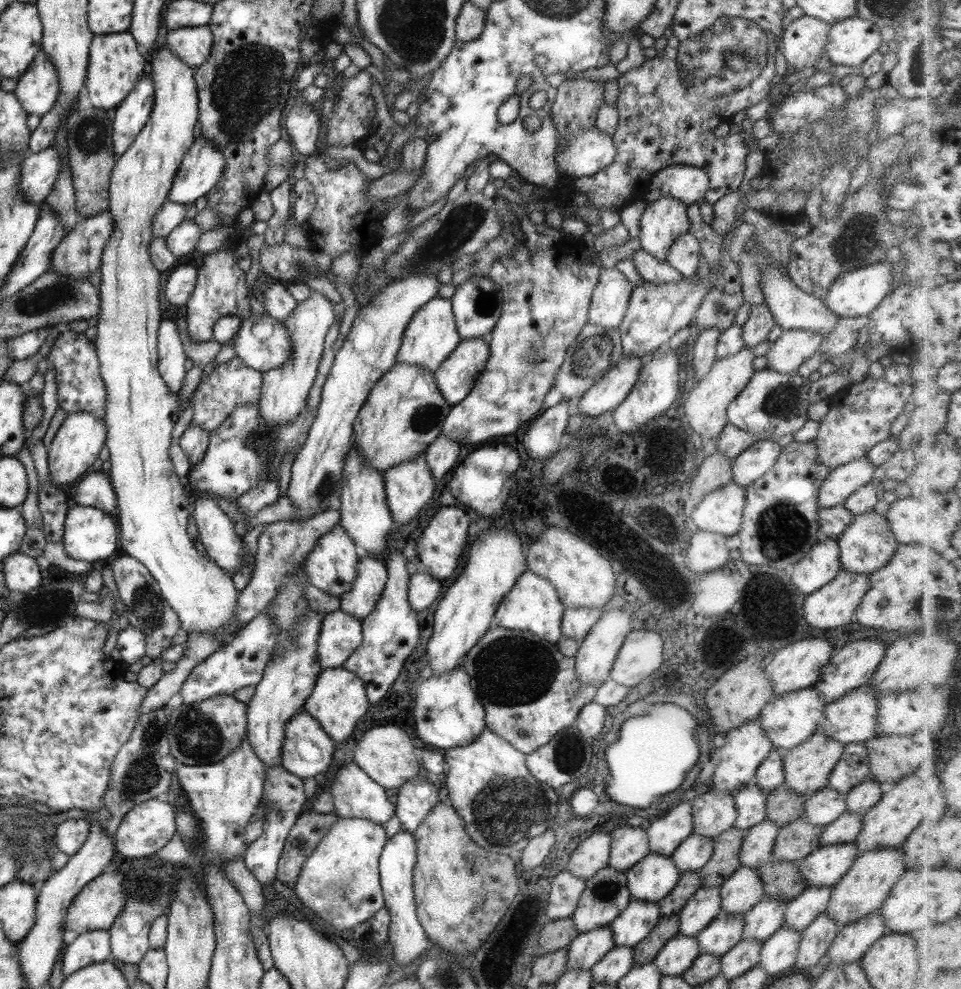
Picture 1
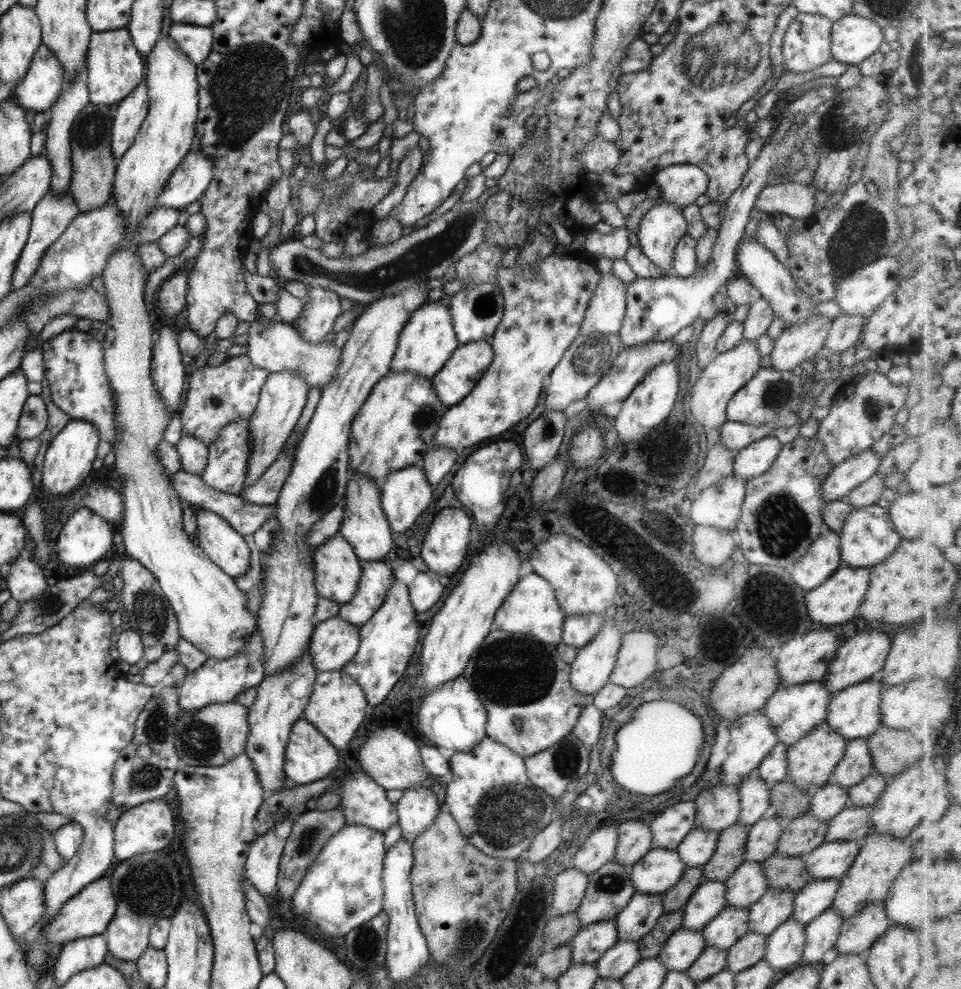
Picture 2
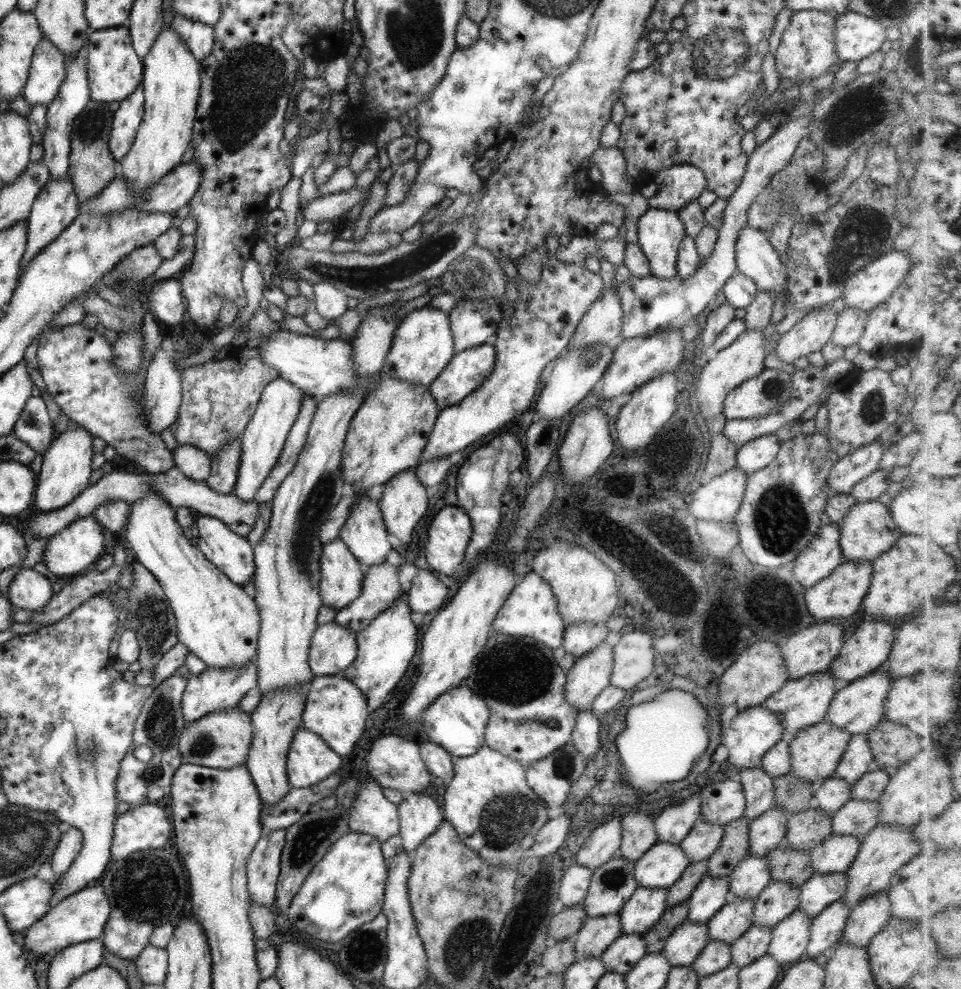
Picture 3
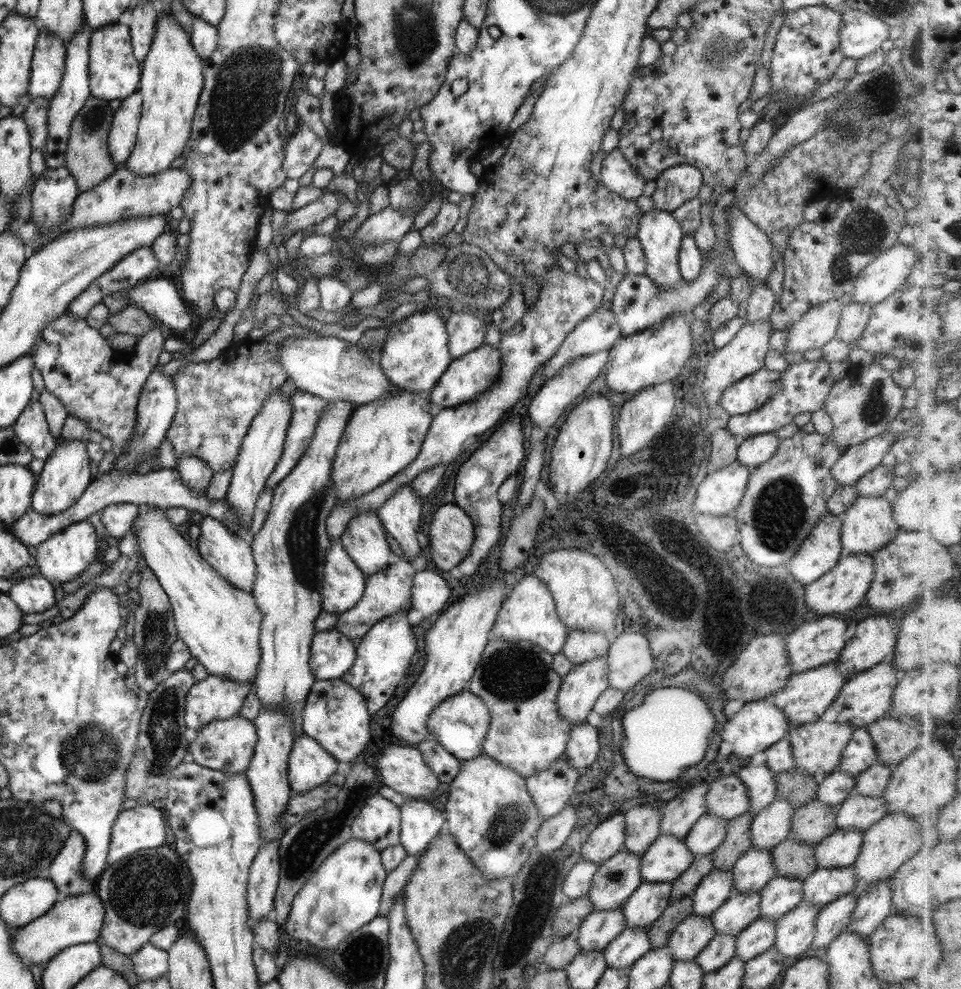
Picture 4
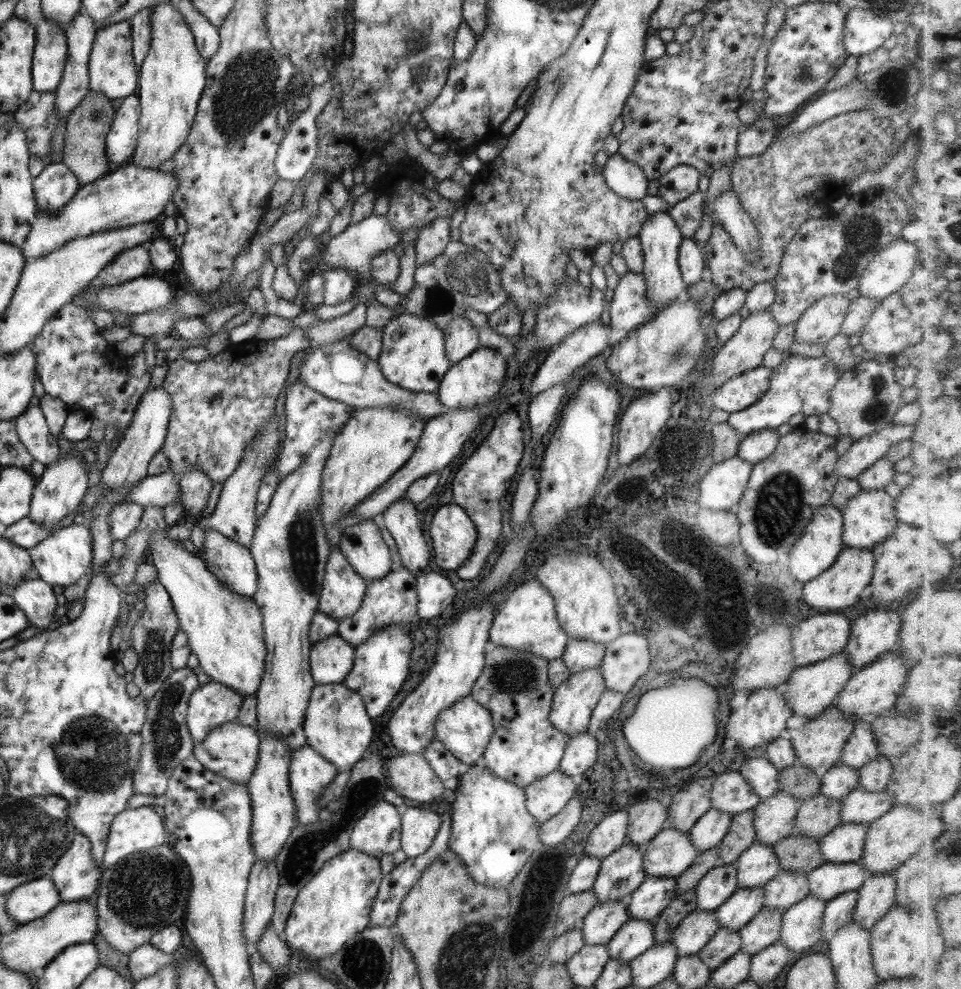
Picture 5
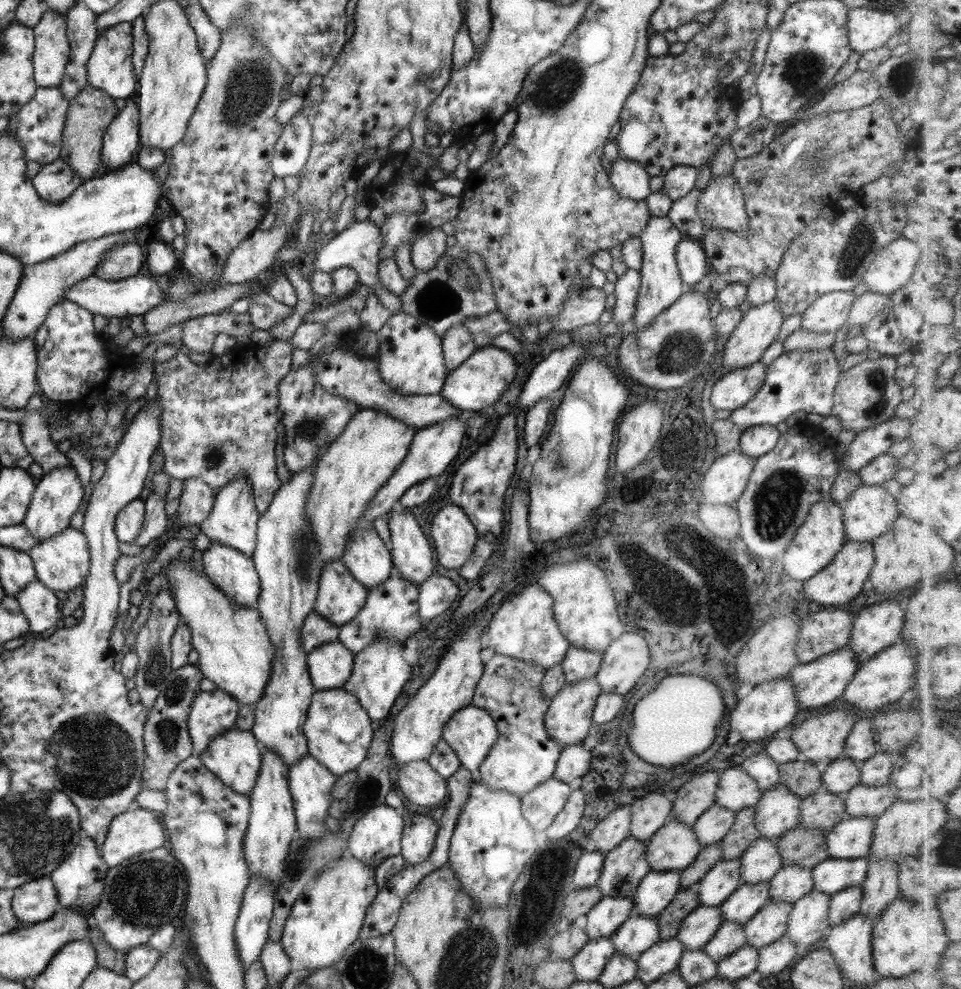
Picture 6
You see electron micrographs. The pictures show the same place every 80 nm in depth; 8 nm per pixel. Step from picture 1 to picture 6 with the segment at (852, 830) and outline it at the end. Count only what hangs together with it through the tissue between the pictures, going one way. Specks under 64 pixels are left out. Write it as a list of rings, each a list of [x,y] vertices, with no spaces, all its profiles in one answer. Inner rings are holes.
[[[891,784],[885,786],[853,786],[843,796],[845,818],[874,818],[881,816],[895,798],[895,787]]]

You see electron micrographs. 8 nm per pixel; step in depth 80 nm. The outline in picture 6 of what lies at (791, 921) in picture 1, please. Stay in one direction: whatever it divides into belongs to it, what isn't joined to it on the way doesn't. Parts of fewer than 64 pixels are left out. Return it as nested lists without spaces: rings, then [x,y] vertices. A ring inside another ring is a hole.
[[[828,858],[812,868],[812,888],[831,896],[844,888],[862,884],[866,873],[864,858]]]

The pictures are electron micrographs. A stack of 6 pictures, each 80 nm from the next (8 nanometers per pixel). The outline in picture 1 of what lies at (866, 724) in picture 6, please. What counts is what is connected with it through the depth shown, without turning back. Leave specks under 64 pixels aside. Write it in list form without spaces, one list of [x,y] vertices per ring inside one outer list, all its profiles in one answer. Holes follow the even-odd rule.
[[[864,743],[844,744],[843,752],[829,775],[825,790],[846,795],[853,786],[869,778],[868,754]]]

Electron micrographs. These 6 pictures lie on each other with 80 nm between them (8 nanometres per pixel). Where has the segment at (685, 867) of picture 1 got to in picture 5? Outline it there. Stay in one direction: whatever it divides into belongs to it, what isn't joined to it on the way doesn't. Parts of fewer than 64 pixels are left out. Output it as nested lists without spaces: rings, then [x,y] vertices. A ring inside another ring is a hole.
[[[711,808],[693,824],[687,833],[698,853],[718,847],[727,834],[731,818],[731,815]]]

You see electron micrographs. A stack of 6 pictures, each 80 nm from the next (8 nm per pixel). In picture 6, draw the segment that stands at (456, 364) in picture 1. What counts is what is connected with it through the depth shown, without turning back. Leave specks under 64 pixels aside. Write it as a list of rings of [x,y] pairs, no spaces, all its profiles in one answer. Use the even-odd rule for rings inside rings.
[[[491,344],[476,348],[469,358],[445,377],[441,396],[461,412],[476,414],[481,408],[499,400],[499,396],[513,382],[518,363],[518,357],[506,354],[505,350]]]

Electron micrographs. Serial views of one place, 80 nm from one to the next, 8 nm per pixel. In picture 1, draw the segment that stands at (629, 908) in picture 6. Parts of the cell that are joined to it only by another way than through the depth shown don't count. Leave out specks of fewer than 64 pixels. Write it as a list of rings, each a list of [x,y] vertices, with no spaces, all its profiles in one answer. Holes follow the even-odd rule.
[[[608,926],[593,928],[573,939],[566,949],[566,968],[569,970],[587,970],[599,962],[614,947],[611,930]]]

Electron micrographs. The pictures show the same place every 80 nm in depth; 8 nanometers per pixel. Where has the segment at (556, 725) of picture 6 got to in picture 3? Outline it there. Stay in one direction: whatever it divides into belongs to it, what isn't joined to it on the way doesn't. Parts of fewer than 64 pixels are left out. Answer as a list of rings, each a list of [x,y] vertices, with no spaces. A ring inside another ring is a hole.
[[[604,640],[585,656],[578,657],[566,672],[564,699],[577,712],[589,707],[592,700],[610,684],[612,656],[612,646]]]

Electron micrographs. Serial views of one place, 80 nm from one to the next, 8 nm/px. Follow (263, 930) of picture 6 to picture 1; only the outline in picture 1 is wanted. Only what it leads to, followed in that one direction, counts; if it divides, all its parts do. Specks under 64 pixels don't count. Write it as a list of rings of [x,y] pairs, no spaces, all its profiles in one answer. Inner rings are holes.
[[[278,764],[272,768],[265,768],[265,780],[259,808],[265,808],[262,833],[244,850],[243,863],[245,868],[257,879],[264,888],[266,885],[276,885],[276,866],[281,857],[283,846],[289,830],[301,815],[301,809],[306,802],[301,779],[291,775]]]

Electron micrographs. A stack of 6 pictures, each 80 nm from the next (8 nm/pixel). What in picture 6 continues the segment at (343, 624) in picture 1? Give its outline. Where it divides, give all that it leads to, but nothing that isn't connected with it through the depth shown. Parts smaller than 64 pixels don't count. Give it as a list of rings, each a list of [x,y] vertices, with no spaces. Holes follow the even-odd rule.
[[[340,642],[322,644],[306,654],[306,671],[315,691],[342,688],[349,678],[353,654]]]

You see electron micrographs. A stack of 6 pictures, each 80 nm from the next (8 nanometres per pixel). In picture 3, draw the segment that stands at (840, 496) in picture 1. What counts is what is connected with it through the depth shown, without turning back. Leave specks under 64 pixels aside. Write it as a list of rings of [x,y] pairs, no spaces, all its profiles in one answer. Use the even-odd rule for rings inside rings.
[[[875,440],[839,457],[829,471],[827,484],[837,493],[848,493],[854,484],[878,469],[884,450]]]

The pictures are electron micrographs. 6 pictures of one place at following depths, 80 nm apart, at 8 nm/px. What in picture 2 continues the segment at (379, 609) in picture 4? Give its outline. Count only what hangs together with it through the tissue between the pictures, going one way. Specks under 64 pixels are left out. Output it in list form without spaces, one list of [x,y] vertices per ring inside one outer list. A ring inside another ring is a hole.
[[[360,560],[361,574],[353,599],[338,606],[338,616],[347,624],[363,626],[385,601],[394,578],[392,569],[381,561]]]

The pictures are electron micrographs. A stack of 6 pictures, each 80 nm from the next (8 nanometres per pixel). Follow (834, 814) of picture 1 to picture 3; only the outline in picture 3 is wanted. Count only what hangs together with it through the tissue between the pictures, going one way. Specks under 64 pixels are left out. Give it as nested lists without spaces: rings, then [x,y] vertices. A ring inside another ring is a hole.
[[[827,777],[827,780],[812,794],[812,804],[817,810],[832,816],[850,800],[851,785],[845,780]]]

